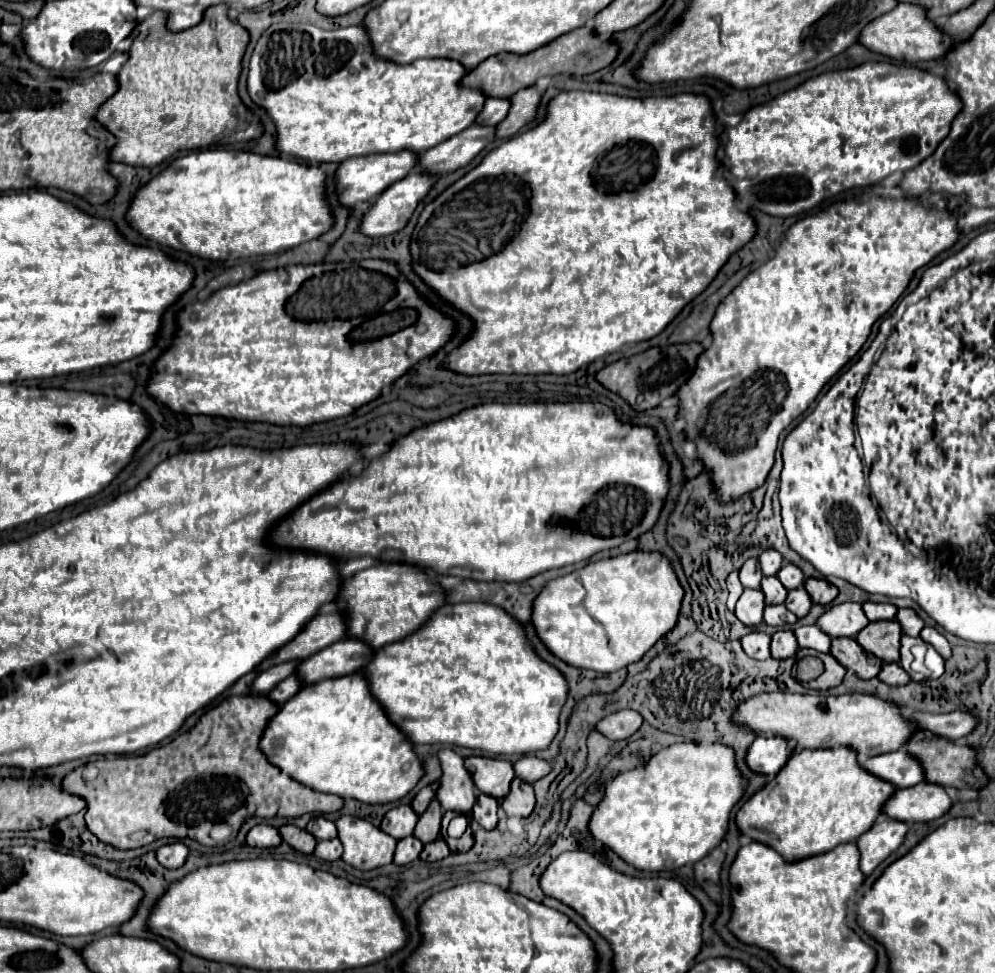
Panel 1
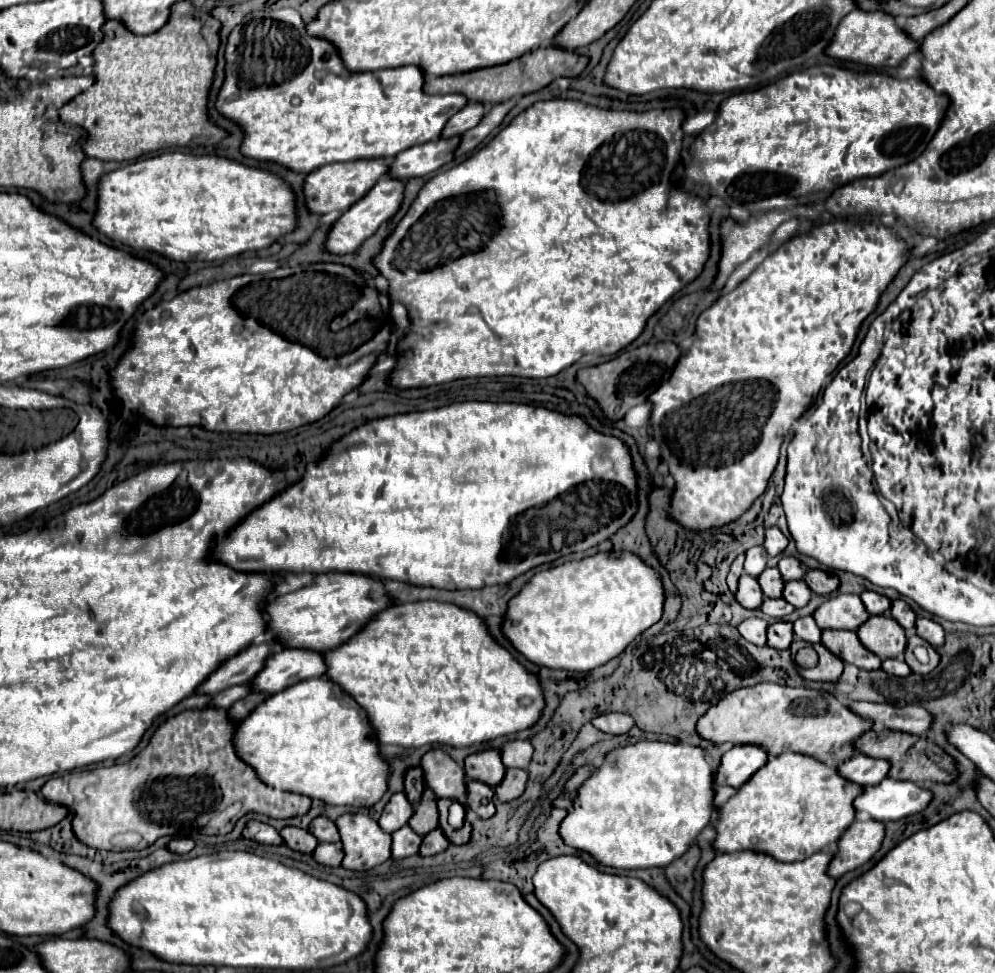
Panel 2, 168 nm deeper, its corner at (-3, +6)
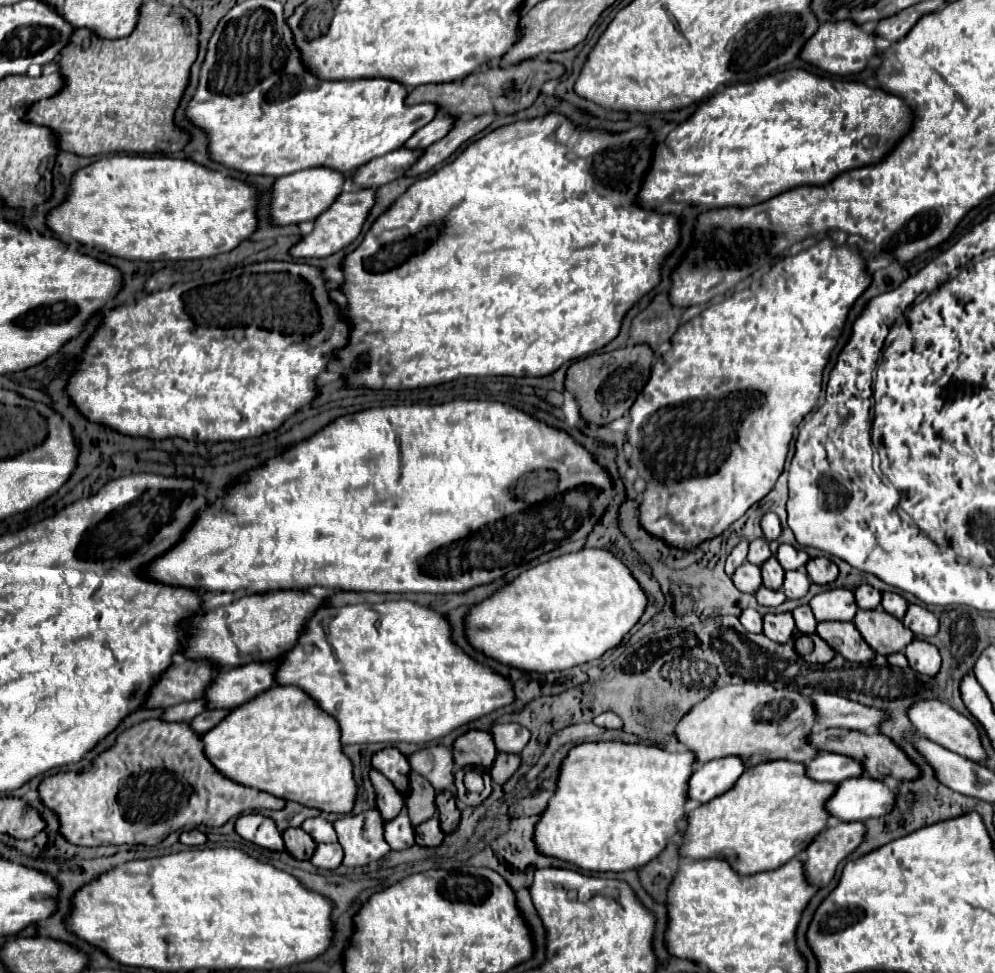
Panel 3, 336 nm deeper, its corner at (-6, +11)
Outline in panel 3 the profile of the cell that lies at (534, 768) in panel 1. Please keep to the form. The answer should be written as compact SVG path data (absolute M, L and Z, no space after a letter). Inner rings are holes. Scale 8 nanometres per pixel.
M494 724L492 738L500 752L520 754L524 750L524 746L528 744L530 732L520 724Z

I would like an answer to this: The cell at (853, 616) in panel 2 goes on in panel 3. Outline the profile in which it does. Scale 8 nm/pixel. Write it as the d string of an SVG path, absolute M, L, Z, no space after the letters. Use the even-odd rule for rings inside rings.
M834 588L834 590L816 594L810 600L810 608L818 622L824 622L824 620L850 622L850 620L854 620L856 612L858 612L854 592L846 590L846 588Z

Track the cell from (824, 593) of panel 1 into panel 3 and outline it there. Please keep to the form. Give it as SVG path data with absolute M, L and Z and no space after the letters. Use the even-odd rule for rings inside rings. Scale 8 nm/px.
M812 558L806 564L808 576L814 584L832 584L838 578L838 566L834 562L830 562L828 558Z

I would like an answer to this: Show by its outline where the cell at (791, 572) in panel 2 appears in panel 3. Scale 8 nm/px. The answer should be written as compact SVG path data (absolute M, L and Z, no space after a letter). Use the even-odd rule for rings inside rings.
M780 544L776 558L784 570L802 570L810 560L810 556L804 550L796 550L790 544Z

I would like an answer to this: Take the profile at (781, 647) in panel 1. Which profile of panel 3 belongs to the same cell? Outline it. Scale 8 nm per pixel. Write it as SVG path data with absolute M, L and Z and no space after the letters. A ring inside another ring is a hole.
M766 614L764 616L764 634L778 644L788 642L794 636L794 630L796 626L794 626L792 614Z

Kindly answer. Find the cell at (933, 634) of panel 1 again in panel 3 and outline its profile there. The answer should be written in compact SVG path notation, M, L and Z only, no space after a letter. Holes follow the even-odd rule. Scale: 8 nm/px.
M916 604L908 606L908 612L906 612L902 622L904 622L906 628L910 628L914 632L914 636L920 636L920 638L936 636L938 630L940 630L938 618L928 608L916 606Z

